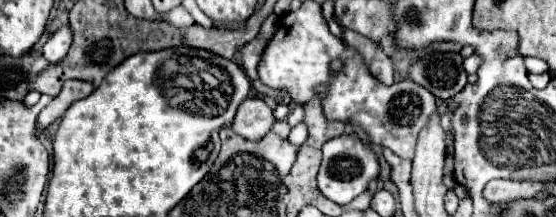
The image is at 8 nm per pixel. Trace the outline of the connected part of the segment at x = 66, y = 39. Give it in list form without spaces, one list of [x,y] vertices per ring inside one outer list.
[[[64,26],[48,38],[48,42],[42,48],[42,54],[48,60],[48,64],[58,64],[60,60],[66,58],[70,44],[72,44],[72,30],[68,26]]]

